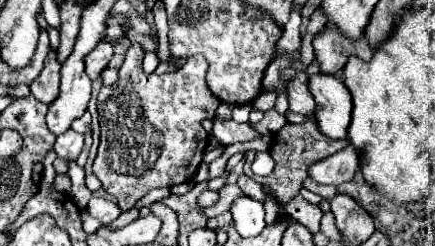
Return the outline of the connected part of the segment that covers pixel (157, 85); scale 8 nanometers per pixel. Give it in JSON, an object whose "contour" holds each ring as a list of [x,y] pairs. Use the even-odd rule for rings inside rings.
{"contour":[[[132,43],[126,51],[126,59],[118,69],[118,81],[110,87],[102,87],[98,93],[98,121],[100,121],[100,147],[98,157],[94,161],[94,175],[100,179],[104,191],[112,195],[122,211],[134,207],[138,199],[142,199],[150,189],[156,187],[172,187],[184,181],[192,181],[202,155],[208,147],[208,133],[202,129],[200,121],[212,119],[220,101],[210,93],[204,77],[208,71],[208,63],[202,55],[194,55],[188,59],[186,67],[176,73],[156,75],[142,71],[144,49],[140,43]]]}

